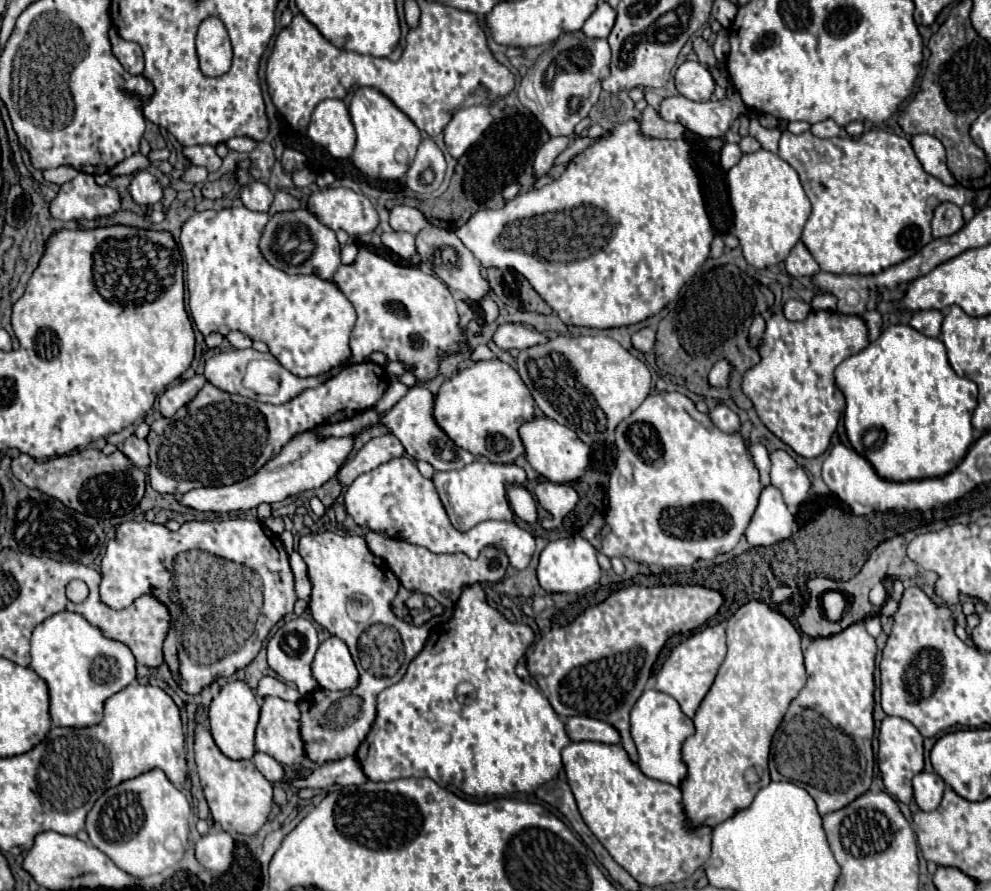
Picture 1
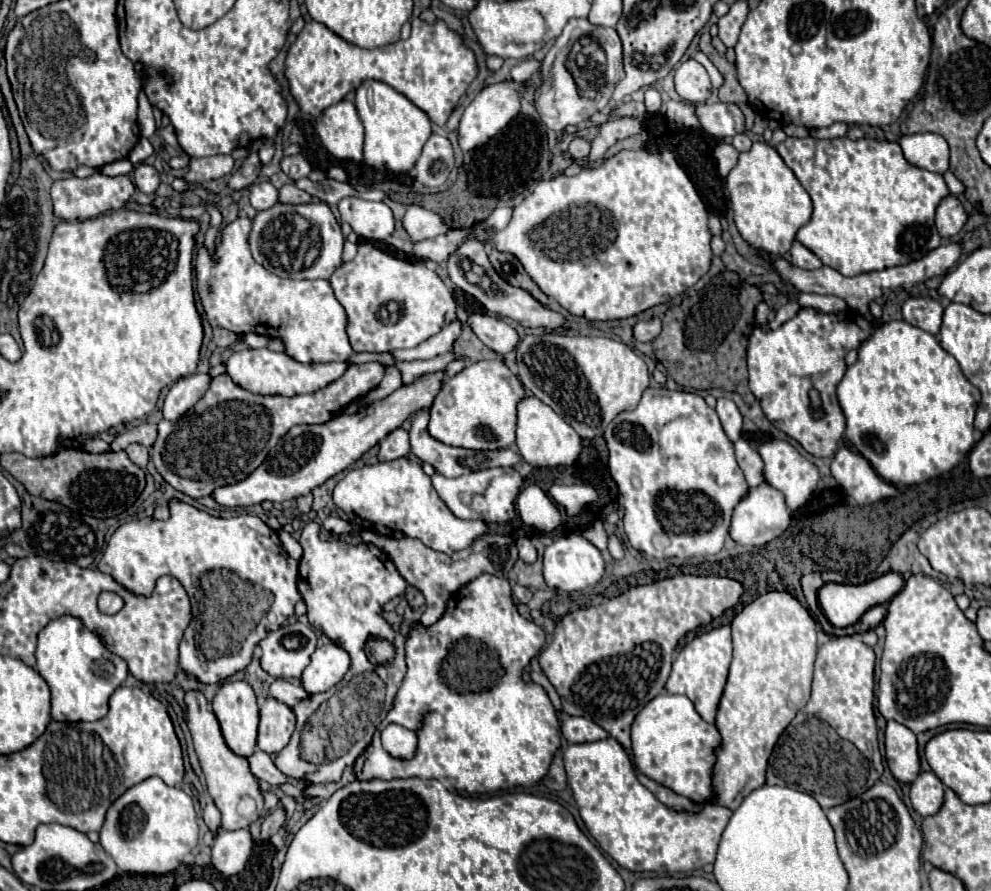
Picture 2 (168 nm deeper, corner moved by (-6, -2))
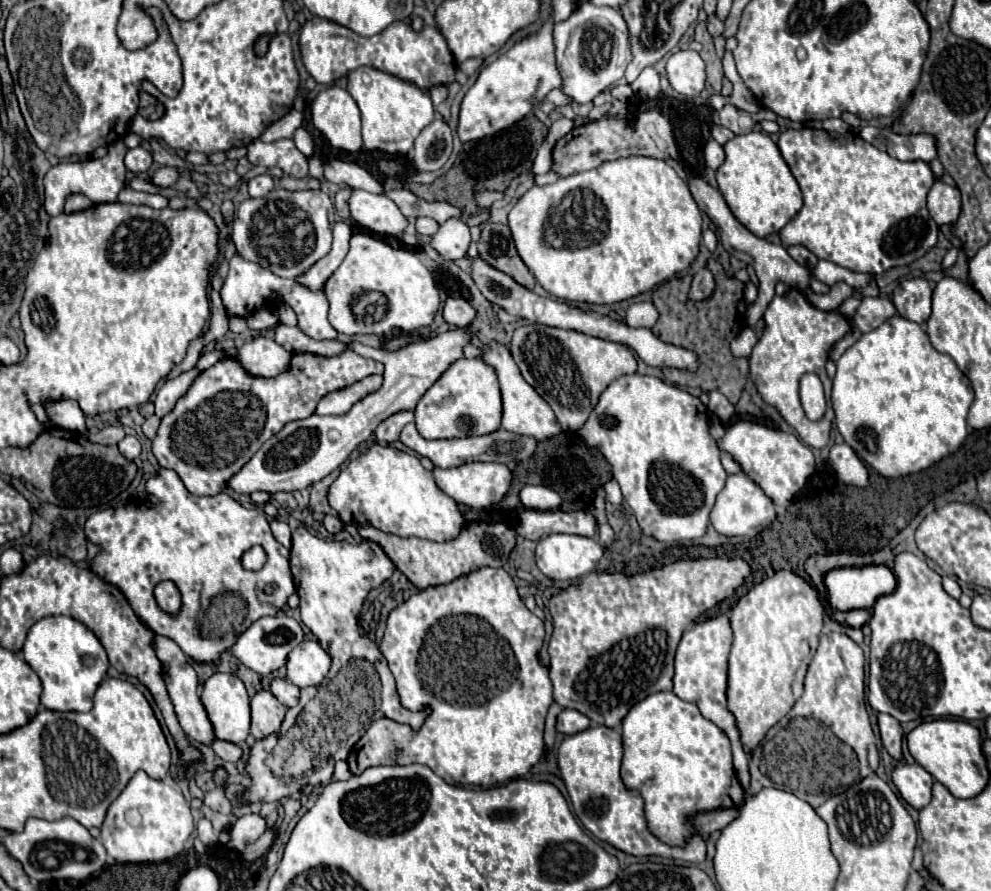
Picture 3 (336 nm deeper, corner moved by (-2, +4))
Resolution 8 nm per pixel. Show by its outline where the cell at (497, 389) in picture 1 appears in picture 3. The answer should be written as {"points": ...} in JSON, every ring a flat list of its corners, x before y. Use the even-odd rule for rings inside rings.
{"points":[[459,358,421,396,415,410,415,424,423,438,467,438,495,432,501,426,501,390,497,374,479,358]]}

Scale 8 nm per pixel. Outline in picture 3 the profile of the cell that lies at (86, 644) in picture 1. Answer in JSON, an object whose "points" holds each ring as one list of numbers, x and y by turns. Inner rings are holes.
{"points":[[49,616,39,620,27,632,23,656,41,678,41,704,45,708,59,712,89,712,93,708,91,698,99,682,105,678,109,660,105,656,105,648,101,648,101,642,93,636,93,632,89,632,89,628,85,628,85,624,71,616]]}

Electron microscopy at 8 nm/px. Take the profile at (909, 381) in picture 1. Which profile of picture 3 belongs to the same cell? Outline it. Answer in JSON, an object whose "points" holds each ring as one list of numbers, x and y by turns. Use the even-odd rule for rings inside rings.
{"points":[[897,314,883,322,877,330,863,334,837,360,831,402,835,410,835,426,843,440,881,476,897,478,933,466,963,444,967,438,965,420,973,402,973,388,953,358,931,346,919,324]]}

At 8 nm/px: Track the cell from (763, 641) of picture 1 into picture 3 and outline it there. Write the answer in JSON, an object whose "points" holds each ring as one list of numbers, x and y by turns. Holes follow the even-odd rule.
{"points":[[793,570,775,572,733,606,729,618,735,640,729,654,727,700,737,718,745,752,751,752,803,694,805,672,819,644,823,616,825,608,817,590]]}

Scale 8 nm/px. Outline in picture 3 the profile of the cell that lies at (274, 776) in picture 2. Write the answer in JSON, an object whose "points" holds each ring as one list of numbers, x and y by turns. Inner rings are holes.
{"points":[[215,738,209,746,211,746,211,750,213,750,217,756,221,756,221,758,227,760,227,762,237,762,237,760,241,760,241,756,243,756,243,750,241,750,239,746,235,746,235,744,231,744,231,742,225,742,225,740,219,740,219,738]]}

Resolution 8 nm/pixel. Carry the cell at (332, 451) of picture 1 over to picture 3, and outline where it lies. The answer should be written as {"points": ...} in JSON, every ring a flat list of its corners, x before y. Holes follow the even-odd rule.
{"points":[[469,326,447,330,431,338,425,338,421,342,411,342,409,346,403,346,397,352,383,352,355,340,347,342,349,350,361,356,373,356,375,360,383,362,385,366,383,386,377,392,359,400,343,416,313,414,305,420,295,420,285,424,285,428,273,438,269,438,255,452,255,456,229,480,229,486,239,494,251,494,257,490,275,494,275,492,301,490,311,486,313,482,319,482,321,478,337,470,351,456,351,452,373,434,373,430,381,424,381,420,401,410,413,410,417,406,417,400,427,392,427,388,431,388,439,380,439,376,455,360,463,356,463,348,469,342,471,342]]}

